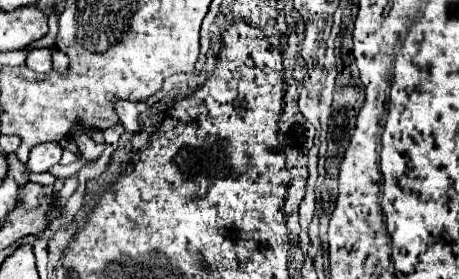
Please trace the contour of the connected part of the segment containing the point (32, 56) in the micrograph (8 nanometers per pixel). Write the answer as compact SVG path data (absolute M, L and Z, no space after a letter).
M32 49L26 57L26 65L36 73L48 73L52 69L50 49Z

